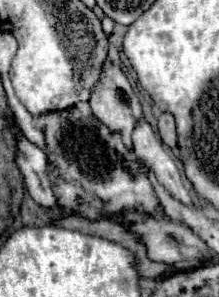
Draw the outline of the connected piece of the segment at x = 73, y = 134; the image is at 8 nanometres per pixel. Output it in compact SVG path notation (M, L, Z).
M68 107L66 111L48 111L42 115L46 125L46 155L48 155L48 177L52 183L52 191L58 199L54 211L64 213L80 213L80 217L92 217L96 219L108 219L100 217L100 209L104 213L124 213L124 209L144 209L144 213L160 213L160 201L152 189L152 183L148 179L150 169L144 163L138 163L138 173L130 173L122 163L128 161L130 149L122 143L120 133L112 133L106 125L100 125L96 121L96 115L90 113L84 119L76 119L76 107Z

